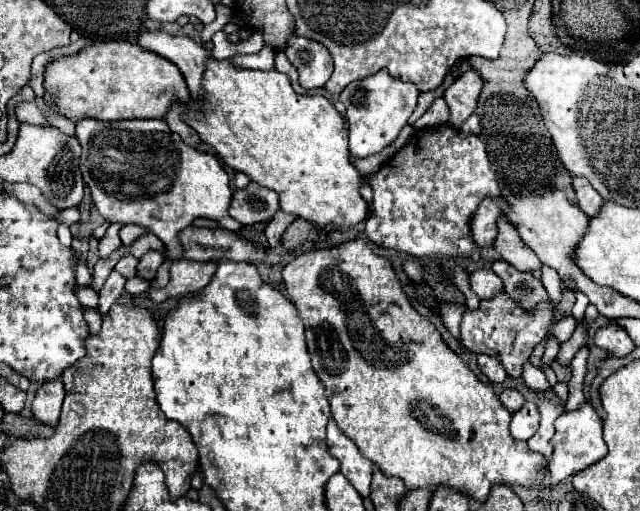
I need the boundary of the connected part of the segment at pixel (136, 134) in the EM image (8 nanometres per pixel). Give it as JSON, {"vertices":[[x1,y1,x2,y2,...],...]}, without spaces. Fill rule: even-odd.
{"vertices":[[80,120,76,124,76,138,82,146,80,172,90,188,94,204,102,218,110,224,140,224,156,234,168,248,170,258,182,258,182,252,170,252,170,236,190,226,196,218,208,218,230,232,240,228,240,222,228,214,232,200,230,180,218,158,210,152,196,150,182,142,182,138,168,128,164,120,122,120,122,122,100,122]]}

